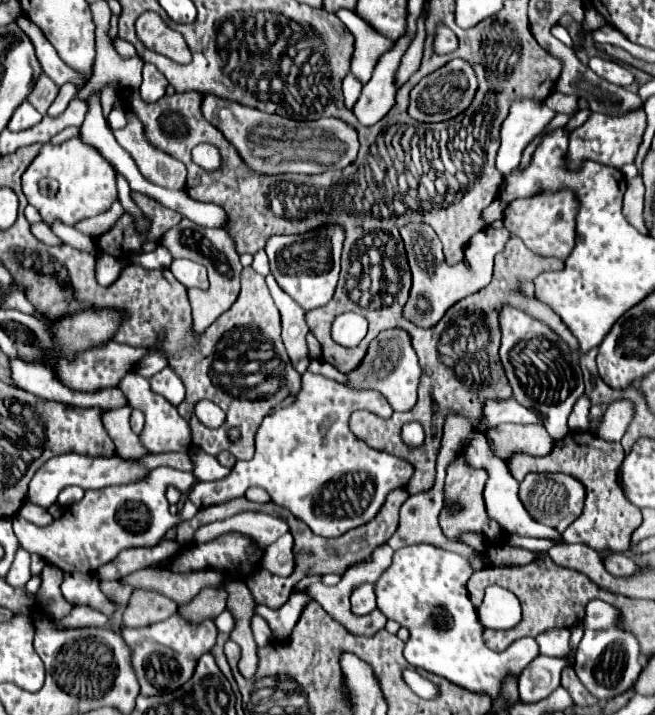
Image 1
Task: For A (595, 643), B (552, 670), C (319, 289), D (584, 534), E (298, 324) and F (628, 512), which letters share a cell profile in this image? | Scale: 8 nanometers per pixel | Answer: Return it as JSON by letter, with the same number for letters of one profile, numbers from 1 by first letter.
{"A":1,"B":2,"C":3,"D":4,"E":5,"F":4}

